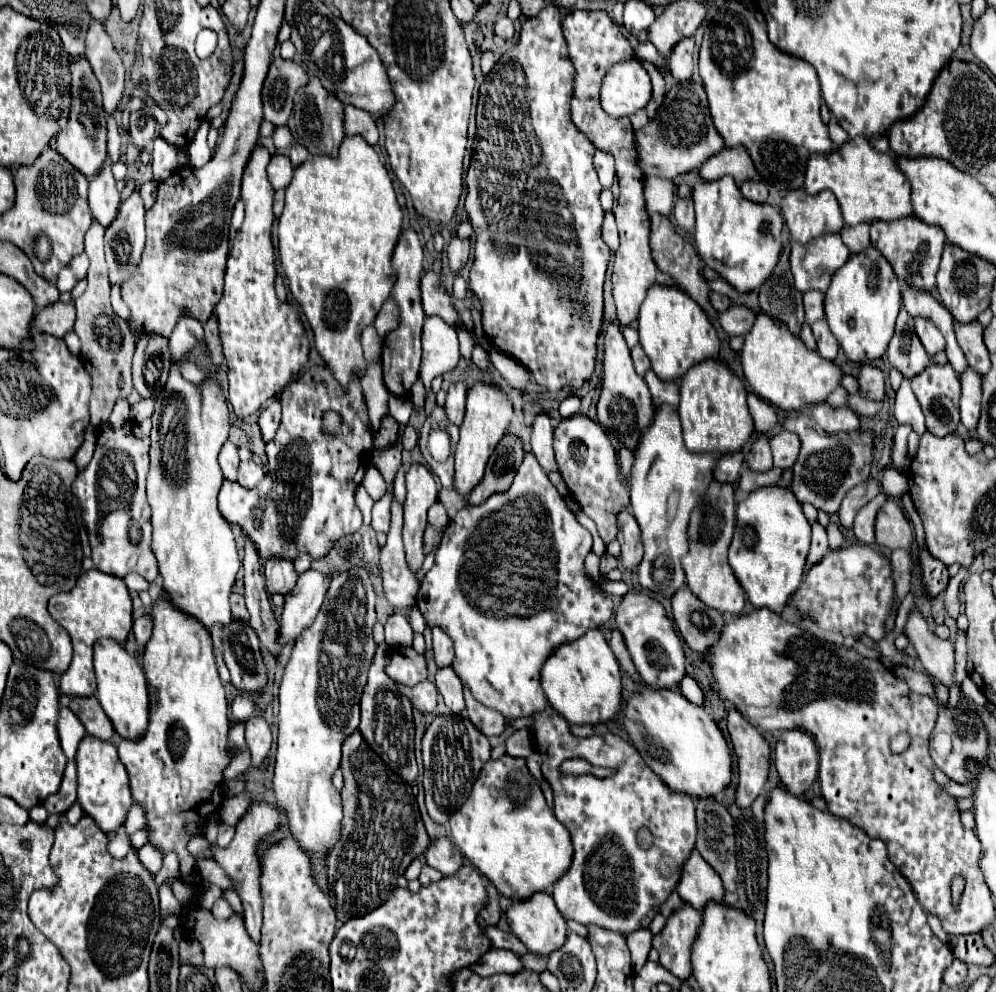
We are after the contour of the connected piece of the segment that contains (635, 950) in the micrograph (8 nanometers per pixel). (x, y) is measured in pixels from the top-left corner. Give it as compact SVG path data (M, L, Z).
M637 930L637 934L627 936L627 946L631 950L631 960L633 960L635 972L639 972L643 968L643 964L647 962L647 954L651 950L651 940L653 940L653 934L649 930Z

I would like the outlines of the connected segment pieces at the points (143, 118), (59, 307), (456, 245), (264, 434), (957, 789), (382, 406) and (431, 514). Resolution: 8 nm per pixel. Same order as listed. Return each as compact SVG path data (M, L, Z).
M137 110L131 114L129 118L129 134L131 134L131 140L133 144L143 150L147 144L151 144L157 136L157 124L155 124L155 118L145 114L143 110Z
M57 302L57 304L51 304L51 306L43 308L35 316L33 326L39 332L51 334L51 336L63 340L65 334L73 330L73 322L75 322L75 306L65 304L65 302Z
M453 236L447 248L447 258L449 258L449 266L453 272L459 272L467 258L469 258L469 250L471 250L471 240L461 240L459 236Z
M273 398L273 402L267 402L265 410L259 414L259 420L257 420L263 442L269 442L275 436L279 428L279 420L281 420L281 402Z
M935 770L935 780L937 780L937 784L941 784L955 798L969 798L973 794L973 786L969 786L969 784L957 784L951 778L947 778L941 770Z
M369 364L367 366L367 370L363 374L363 380L361 380L361 386L363 386L365 402L367 402L367 412L369 412L371 428L379 430L381 420L389 414L389 406L387 406L389 392L387 392L387 388L383 384L381 364Z
M437 500L428 510L428 524L437 528L437 530L444 530L449 521L450 520L444 506L439 500Z

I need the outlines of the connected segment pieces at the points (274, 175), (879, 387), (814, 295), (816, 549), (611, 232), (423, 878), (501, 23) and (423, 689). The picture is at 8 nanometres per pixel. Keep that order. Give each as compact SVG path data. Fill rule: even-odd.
M275 152L269 162L267 174L269 174L269 182L273 184L275 190L287 188L291 182L291 176L293 176L293 166L291 166L289 156L285 152Z
M863 364L859 374L859 394L867 400L883 400L885 398L885 374L871 364Z
M807 292L803 294L803 304L805 304L805 316L807 324L813 324L825 316L823 310L823 294L821 292Z
M815 522L815 524L811 524L811 526L813 526L813 540L811 540L811 548L809 548L809 554L807 554L805 574L809 572L809 566L813 566L813 562L819 562L819 560L829 552L825 528L823 528L819 522Z
M611 212L605 214L605 222L603 222L603 240L605 244L611 248L611 252L617 250L619 246L619 236L617 236L617 226L615 226L615 218Z
M423 864L421 874L419 874L419 882L421 882L423 886L427 886L427 884L431 884L431 882L437 882L439 878L441 878L441 874L439 874L437 870L433 870L429 864Z
M505 16L505 18L499 18L499 20L495 22L495 34L501 36L501 38L505 38L505 40L513 40L513 36L515 36L513 22L511 22L507 16Z
M421 682L413 688L405 688L405 686L399 686L401 692L411 700L411 704L415 708L419 708L423 714L431 714L435 710L435 704L437 704L437 690L431 682Z

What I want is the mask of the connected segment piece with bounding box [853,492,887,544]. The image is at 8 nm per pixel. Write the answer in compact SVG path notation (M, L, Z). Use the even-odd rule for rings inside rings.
M881 492L877 494L877 498L873 498L871 502L867 502L855 516L855 524L853 524L853 532L855 538L863 544L875 544L875 532L873 532L873 524L875 524L875 516L877 510L885 504L887 496Z

